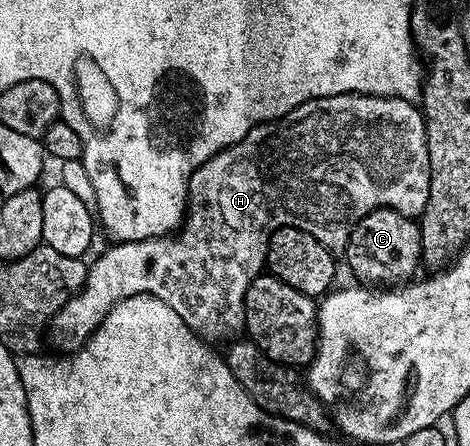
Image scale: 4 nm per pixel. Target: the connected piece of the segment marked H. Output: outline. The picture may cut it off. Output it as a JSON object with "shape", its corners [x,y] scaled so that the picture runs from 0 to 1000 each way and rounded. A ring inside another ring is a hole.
{"shape":[[[732,209],[730,213],[704,213],[702,217],[672,217],[662,222],[653,231],[632,235],[615,253],[604,253],[598,262],[587,262],[583,271],[564,271],[555,280],[543,283],[534,294],[526,294],[526,303],[517,303],[517,312],[509,312],[509,321],[500,321],[491,330],[481,334],[468,334],[449,357],[440,357],[440,365],[432,365],[417,383],[402,395],[402,430],[398,435],[398,466],[394,471],[394,491],[381,507],[381,520],[374,527],[353,527],[349,531],[323,531],[321,536],[304,536],[302,540],[253,540],[234,547],[234,558],[223,558],[215,570],[209,572],[200,585],[194,585],[189,605],[181,619],[181,632],[177,643],[166,657],[155,659],[143,679],[134,679],[130,695],[119,702],[111,720],[100,731],[100,765],[115,774],[123,783],[123,794],[130,796],[153,796],[164,789],[166,783],[174,783],[209,733],[219,724],[219,715],[226,706],[240,695],[243,684],[251,675],[266,675],[272,666],[285,666],[298,657],[315,657],[321,666],[334,666],[347,679],[355,679],[355,688],[364,688],[372,697],[372,706],[381,706],[389,715],[389,724],[398,724],[398,733],[419,756],[428,758],[438,769],[455,769],[453,765],[479,765],[477,769],[494,767],[498,760],[511,758],[521,747],[521,664],[526,661],[526,643],[536,635],[540,626],[557,619],[560,605],[564,603],[564,574],[568,572],[568,554],[572,552],[572,538],[577,527],[587,513],[600,513],[606,504],[611,509],[628,509],[630,513],[643,513],[653,518],[653,527],[670,527],[670,536],[679,536],[679,545],[687,545],[687,554],[706,558],[711,563],[732,561],[734,549],[743,543],[743,529],[747,518],[777,489],[781,480],[800,469],[838,469],[855,478],[860,487],[877,487],[881,491],[894,489],[896,475],[909,464],[909,437],[917,428],[917,357],[913,354],[913,341],[909,339],[909,303],[904,300],[904,256],[896,251],[894,242],[881,229],[860,226],[847,217],[800,217],[798,213],[772,213],[770,209]],[[594,433],[606,433],[606,464],[602,455],[594,455]]]}

